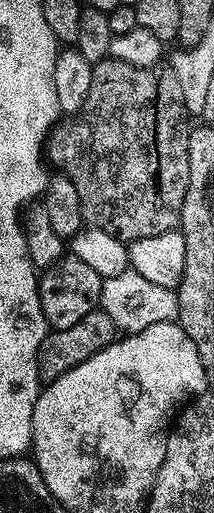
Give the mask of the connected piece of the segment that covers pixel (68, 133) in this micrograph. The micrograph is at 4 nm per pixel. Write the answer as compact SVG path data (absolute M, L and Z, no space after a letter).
M115 59L95 62L92 66L92 73L93 79L90 80L90 91L86 95L84 108L80 112L65 116L46 138L46 157L50 165L50 160L52 160L53 166L51 165L51 168L53 170L56 168L56 171L70 179L70 183L74 183L74 191L78 191L78 203L82 203L85 226L98 227L125 243L131 243L138 239L150 239L150 235L173 232L179 226L187 184L190 183L190 159L188 158L190 117L184 109L182 88L178 85L178 79L168 67L153 67L151 68L152 77L148 77L148 69L134 67L130 63L122 63Z

